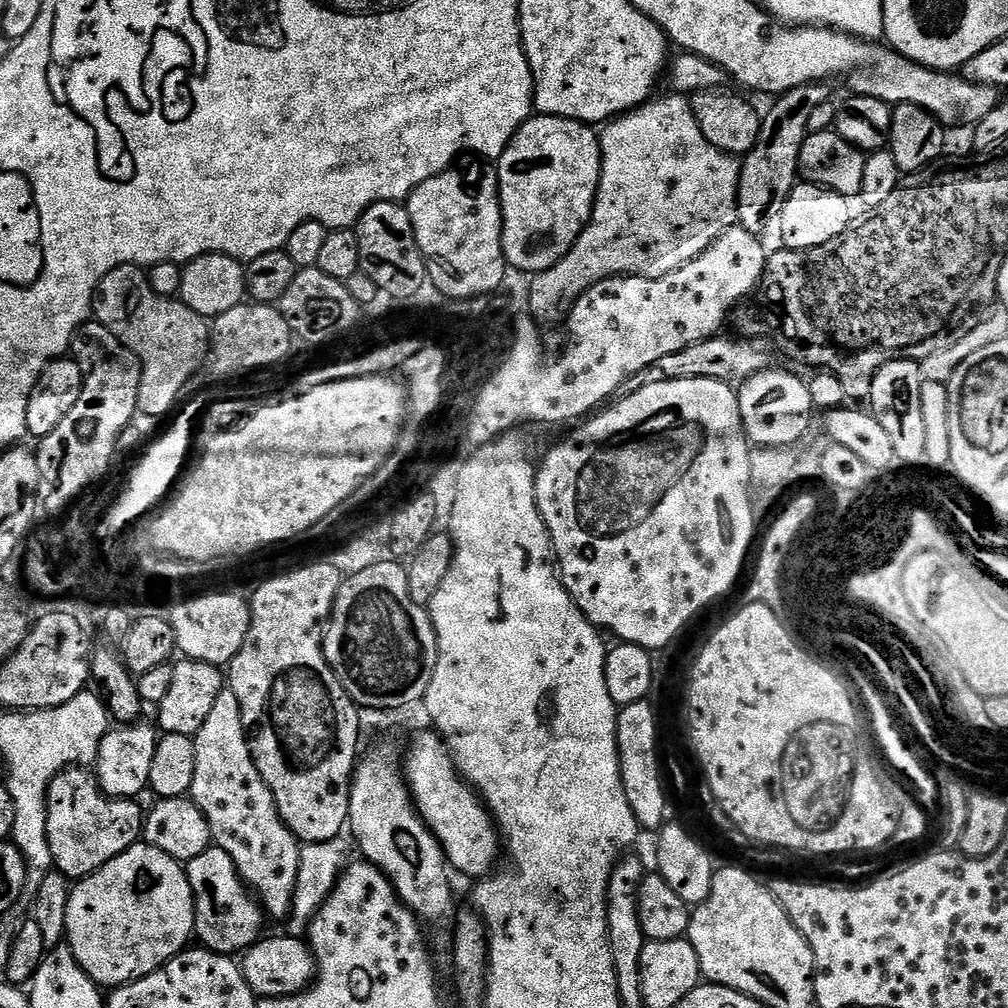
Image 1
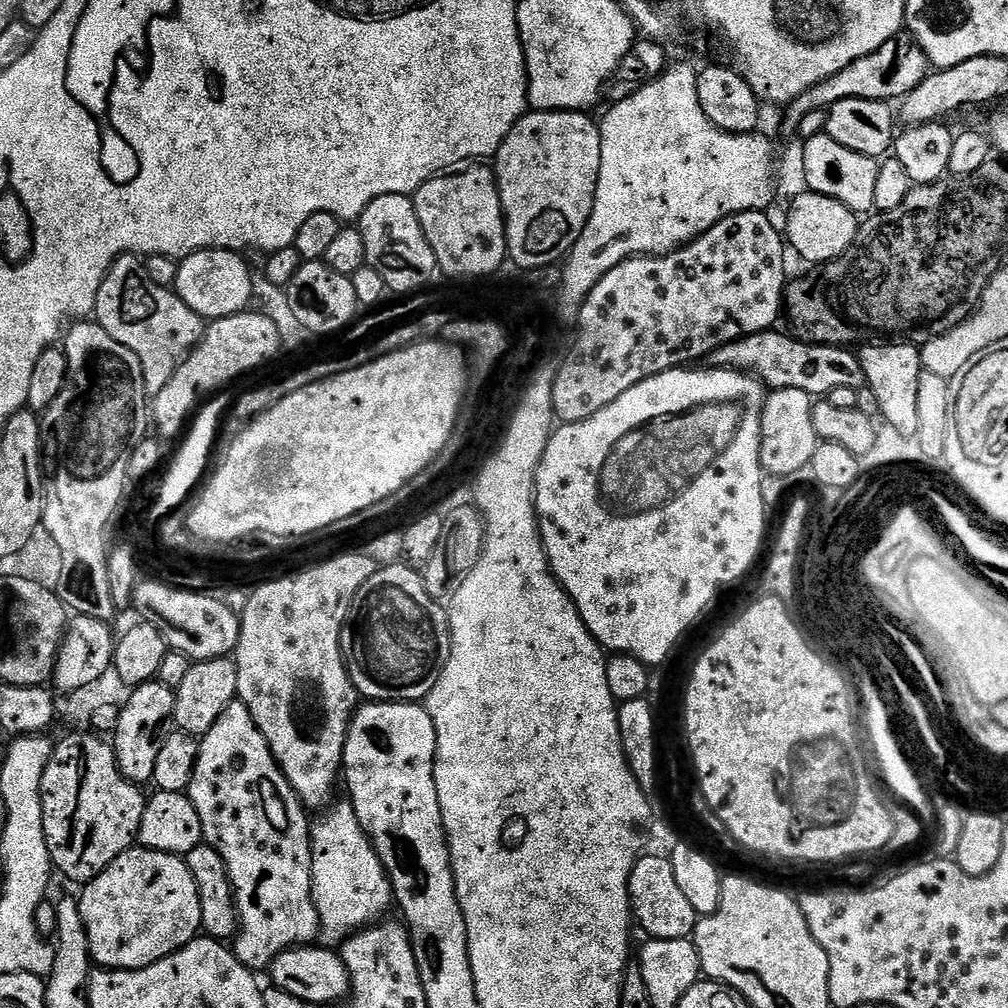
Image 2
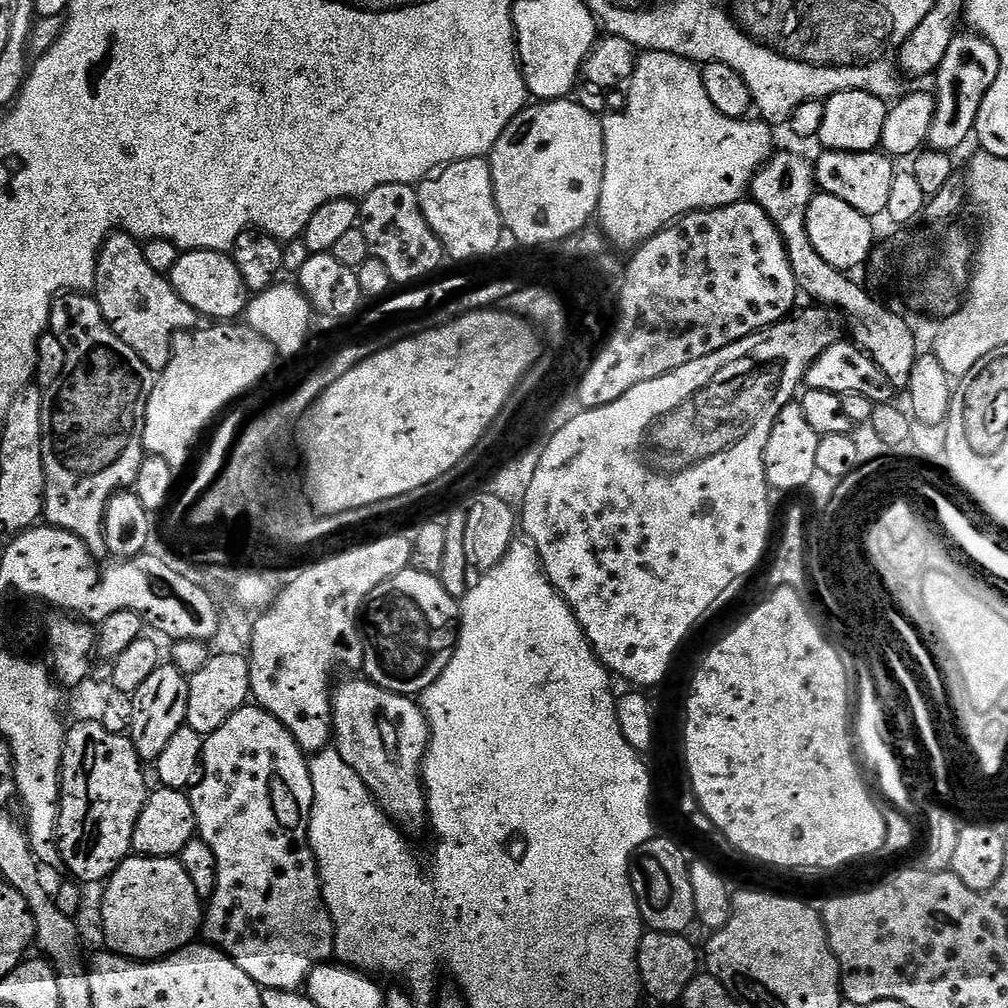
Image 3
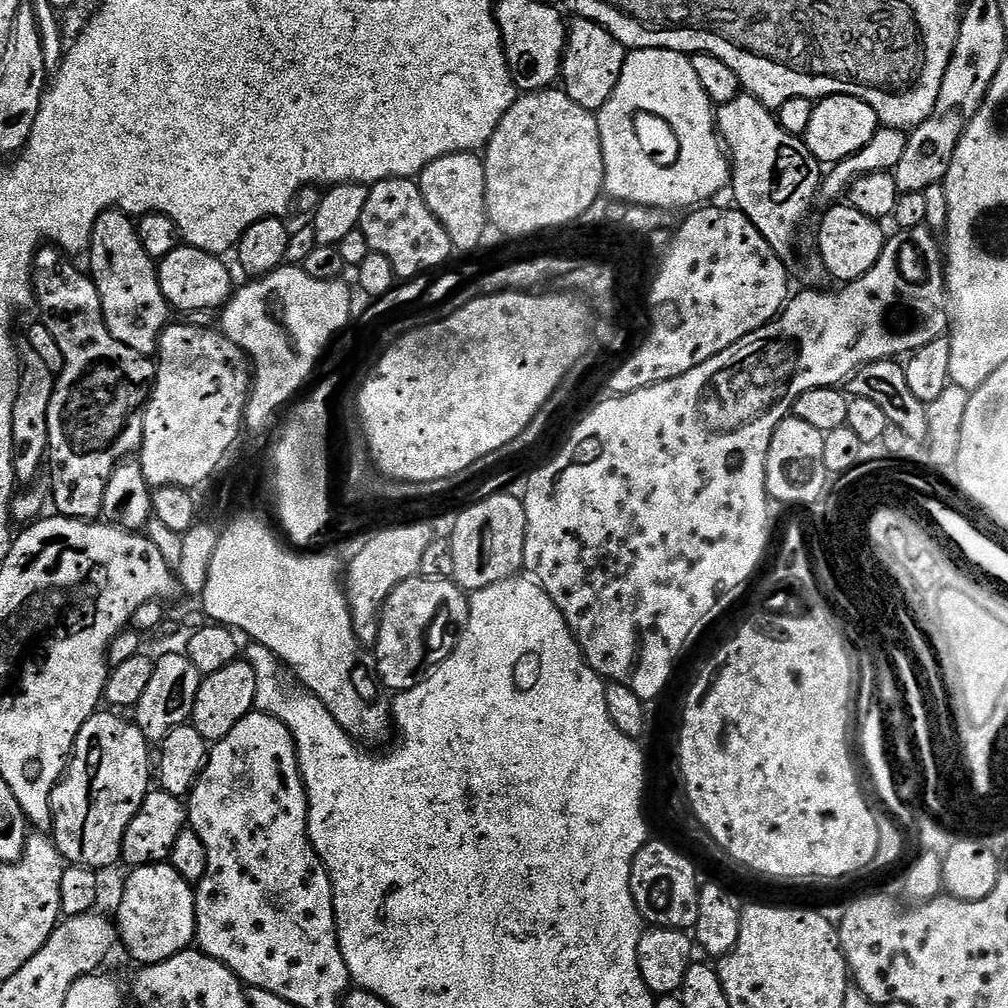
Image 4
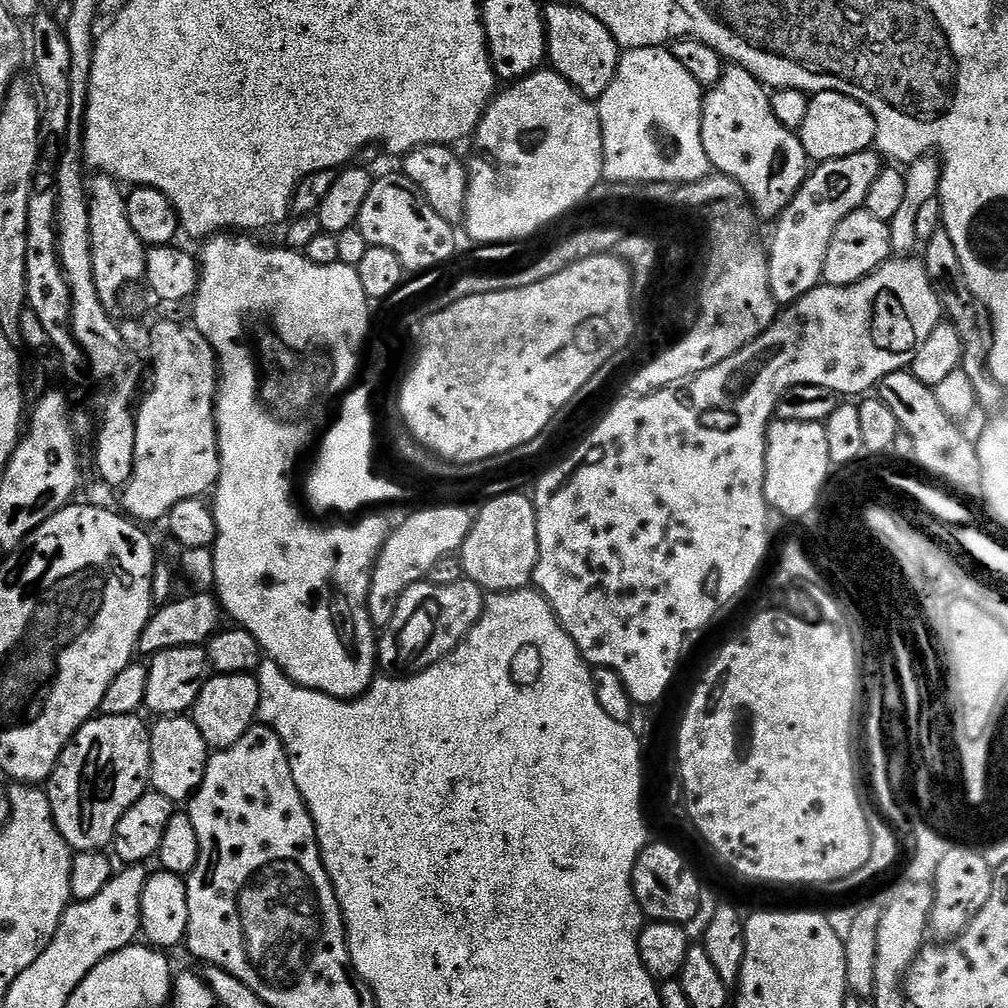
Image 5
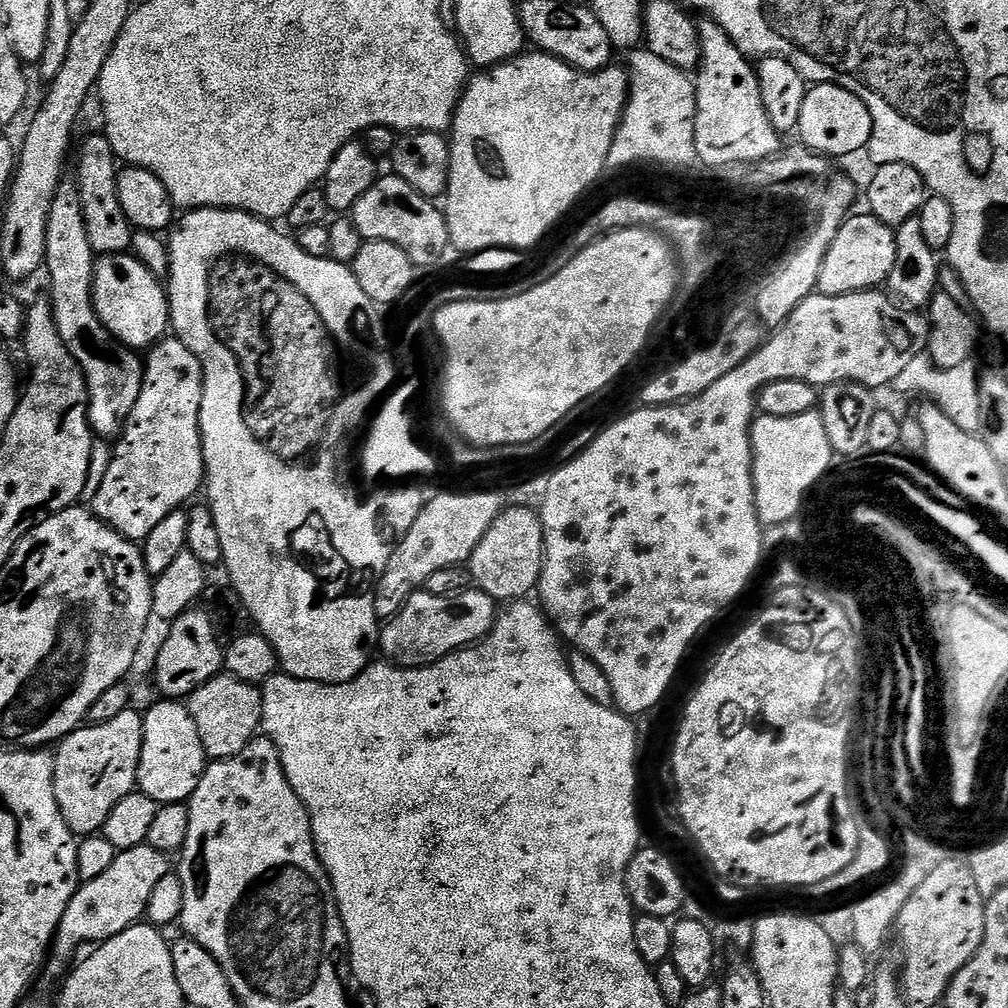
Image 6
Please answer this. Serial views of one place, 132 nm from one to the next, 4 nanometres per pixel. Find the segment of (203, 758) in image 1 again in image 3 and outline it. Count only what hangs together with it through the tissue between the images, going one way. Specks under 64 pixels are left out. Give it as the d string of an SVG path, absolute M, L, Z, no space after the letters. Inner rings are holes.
M245 706L230 714L230 718L226 718L226 722L205 739L202 771L188 792L190 802L194 806L199 839L204 840L206 846L210 846L210 850L214 850L216 859L216 889L211 900L207 901L206 911L202 916L203 939L211 947L218 948L229 956L250 979L260 985L261 989L273 988L283 992L303 989L308 983L310 973L320 964L329 963L336 951L336 928L332 924L328 908L324 905L324 895L320 889L320 872L316 869L316 856L308 845L308 823L312 817L314 802L314 786L310 782L309 763L309 757L298 746L290 730L286 730L286 726L282 726L282 722L274 718L274 714L259 706Z

